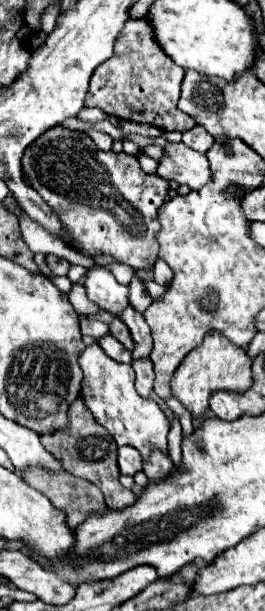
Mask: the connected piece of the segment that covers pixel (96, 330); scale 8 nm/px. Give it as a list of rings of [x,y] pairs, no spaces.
[[[80,316],[80,328],[82,328],[82,334],[94,336],[94,338],[102,338],[108,334],[108,324],[88,318],[88,316]]]

